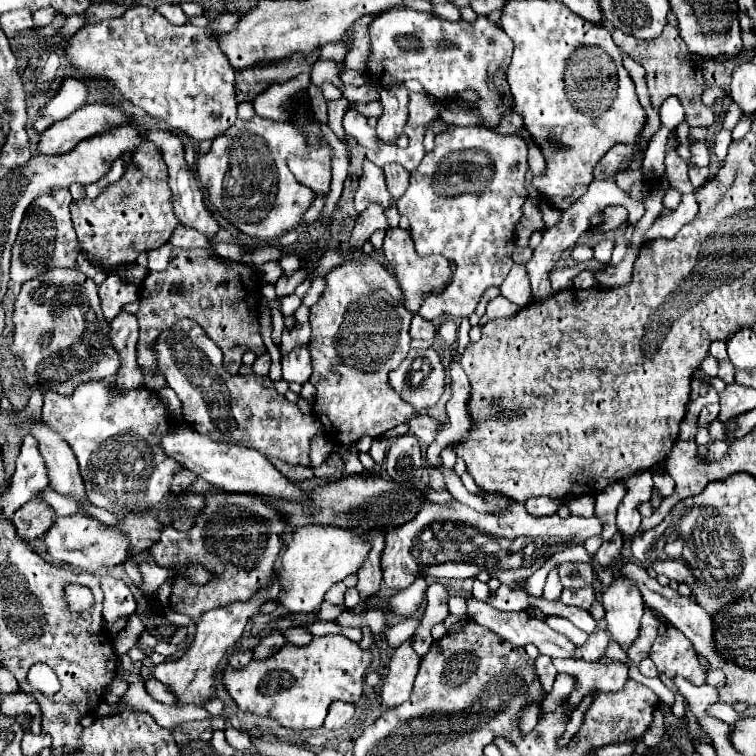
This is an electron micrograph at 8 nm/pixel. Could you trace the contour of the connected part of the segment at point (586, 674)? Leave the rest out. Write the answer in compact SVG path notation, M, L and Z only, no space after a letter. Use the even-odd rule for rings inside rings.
M553 659L559 673L569 673L575 677L575 689L569 695L569 701L577 705L587 693L617 691L629 679L629 663L619 661L579 661L579 659Z

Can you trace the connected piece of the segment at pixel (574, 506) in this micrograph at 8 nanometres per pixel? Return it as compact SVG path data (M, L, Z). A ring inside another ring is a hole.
M577 497L577 501L569 501L567 507L569 507L571 515L591 517L595 511L595 499L593 497Z

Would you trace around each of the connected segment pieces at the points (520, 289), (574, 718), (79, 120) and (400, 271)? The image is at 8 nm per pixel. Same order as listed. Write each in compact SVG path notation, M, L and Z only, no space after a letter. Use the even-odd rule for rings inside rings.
M515 263L511 273L507 275L507 279L501 285L501 295L507 297L509 301L517 303L519 307L525 307L529 297L531 297L531 287L529 287L529 277L527 277L527 269L525 263Z
M587 695L587 697L585 697L581 703L579 703L579 707L577 707L577 709L571 713L571 717L569 717L569 723L567 723L565 737L561 739L561 745L567 745L567 743L569 743L569 737L573 737L573 733L579 729L581 721L583 721L583 713L585 713L585 709L587 709L589 701L591 701L591 695Z
M93 101L77 109L77 113L69 115L67 119L55 121L49 129L45 129L41 133L37 149L41 155L69 153L85 137L97 135L109 129L111 125L121 125L127 119L129 119L129 113L109 107L105 103Z
M401 227L389 229L385 239L383 239L383 253L385 253L387 263L393 267L397 281L401 283L401 291L403 291L403 297L405 297L405 307L411 313L417 313L419 305L423 303L423 293L443 289L447 279L451 277L449 261L445 257L439 257L439 255L421 257L415 251L415 245L413 245L413 239L411 239L411 231L407 231L407 229L401 229Z

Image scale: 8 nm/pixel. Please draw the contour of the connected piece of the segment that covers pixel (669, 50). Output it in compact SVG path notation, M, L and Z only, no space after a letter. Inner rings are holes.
M671 23L665 25L661 37L657 39L635 39L635 37L617 37L617 43L621 45L623 53L627 53L631 59L641 63L647 71L647 87L651 93L651 103L655 109L669 97L675 95L685 107L685 121L691 127L709 127L713 123L713 109L707 107L701 101L703 89L705 89L705 79L703 79L703 63L705 59L699 55L693 55L685 49L681 37L675 37L675 27Z

